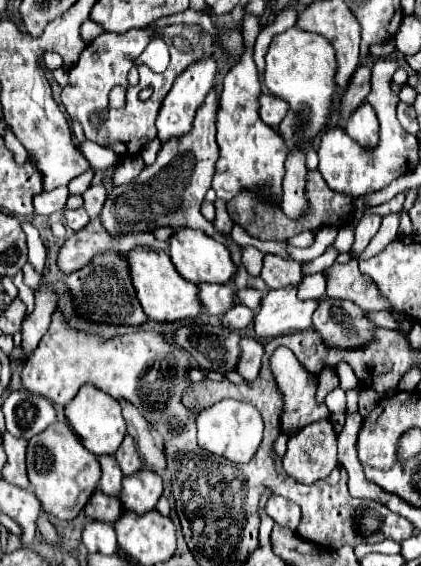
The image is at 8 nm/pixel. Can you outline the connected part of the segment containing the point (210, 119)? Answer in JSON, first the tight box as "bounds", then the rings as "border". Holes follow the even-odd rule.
{"bounds":[101,89,235,245],"border":[[[211,89],[205,103],[199,107],[195,115],[193,129],[181,137],[171,137],[169,141],[163,141],[153,165],[149,165],[131,183],[119,185],[109,191],[109,197],[101,211],[101,221],[111,233],[131,233],[135,231],[135,227],[139,231],[153,231],[155,227],[161,225],[171,227],[191,225],[193,229],[201,229],[207,235],[215,237],[215,241],[223,245],[235,243],[229,235],[215,231],[213,223],[201,215],[201,203],[205,193],[211,189],[215,163],[219,159],[219,147],[215,141],[217,111],[219,111],[219,95],[215,89]],[[181,213],[185,213],[185,221],[181,221],[183,219]]]}

